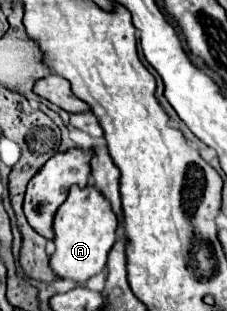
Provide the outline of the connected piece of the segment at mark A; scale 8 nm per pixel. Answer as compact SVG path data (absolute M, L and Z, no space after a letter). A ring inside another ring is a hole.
M72 186L68 200L60 206L56 218L54 218L54 244L56 250L50 256L50 266L60 278L70 278L78 280L84 284L88 278L96 276L102 272L108 260L108 252L116 242L116 228L118 228L118 218L112 212L110 202L104 198L96 186Z

